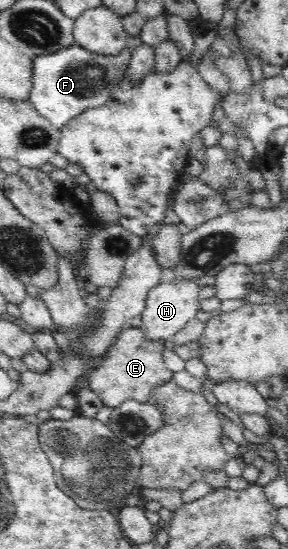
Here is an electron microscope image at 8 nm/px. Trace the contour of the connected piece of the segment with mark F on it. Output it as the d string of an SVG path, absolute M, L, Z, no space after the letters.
M77 43L55 54L37 56L32 62L33 86L28 101L55 128L61 129L85 110L99 108L109 102L111 92L123 78L131 56L132 52L127 47L119 54L105 55L91 52Z

